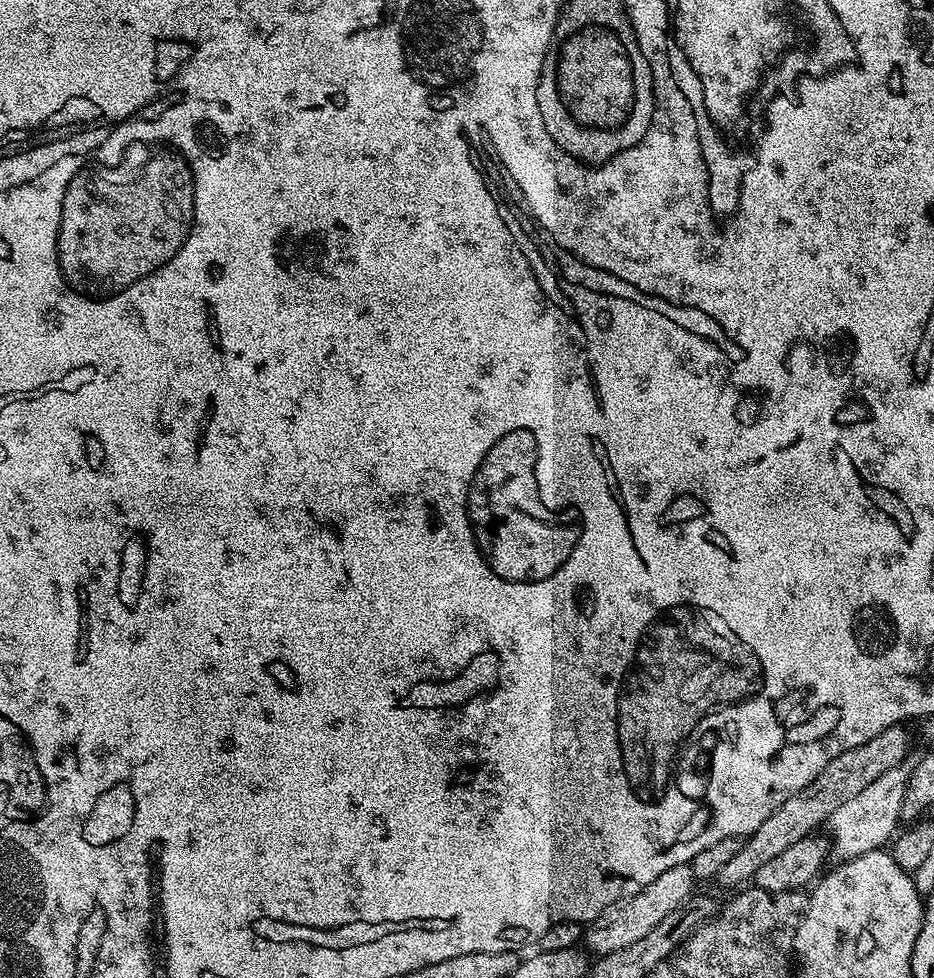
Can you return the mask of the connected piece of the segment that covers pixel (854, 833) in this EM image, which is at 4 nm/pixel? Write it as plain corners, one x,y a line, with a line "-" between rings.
907,759
894,766
894,770
886,770
882,778
870,782
866,790
862,790
854,798
849,798
843,806
834,810
834,814
830,814
826,832
837,861
853,860
867,852
883,849
897,835
902,824
902,798
906,798
906,786
910,782
913,767
913,761

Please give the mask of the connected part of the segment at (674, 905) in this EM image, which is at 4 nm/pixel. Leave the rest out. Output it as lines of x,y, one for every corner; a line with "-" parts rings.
691,864
670,866
670,870
658,874
658,878
650,882
650,886
642,886
638,894
614,902
614,906
606,906
606,910
602,910
602,914
598,914
598,918
583,929
583,947
596,956
605,956
610,954
610,950
622,950
625,946
638,942
644,935
650,934
650,930
654,930
654,926
662,922
662,918
670,918
674,910
687,904
694,895
692,887
697,887
697,884

